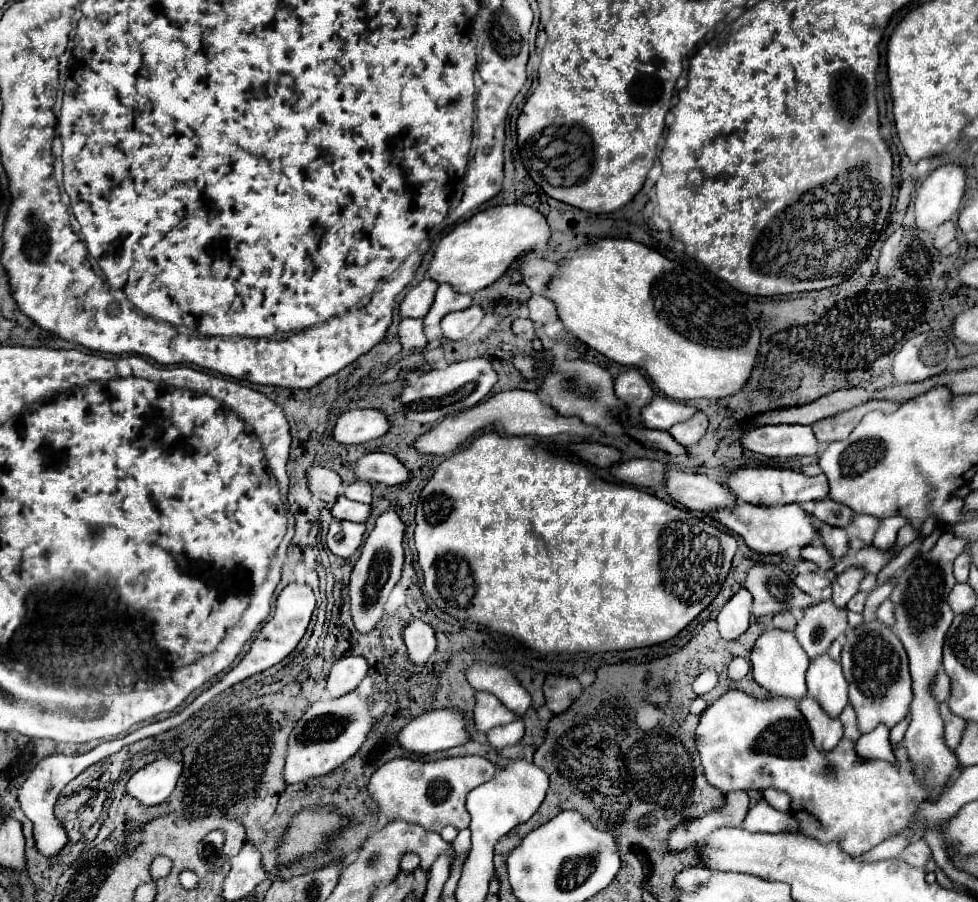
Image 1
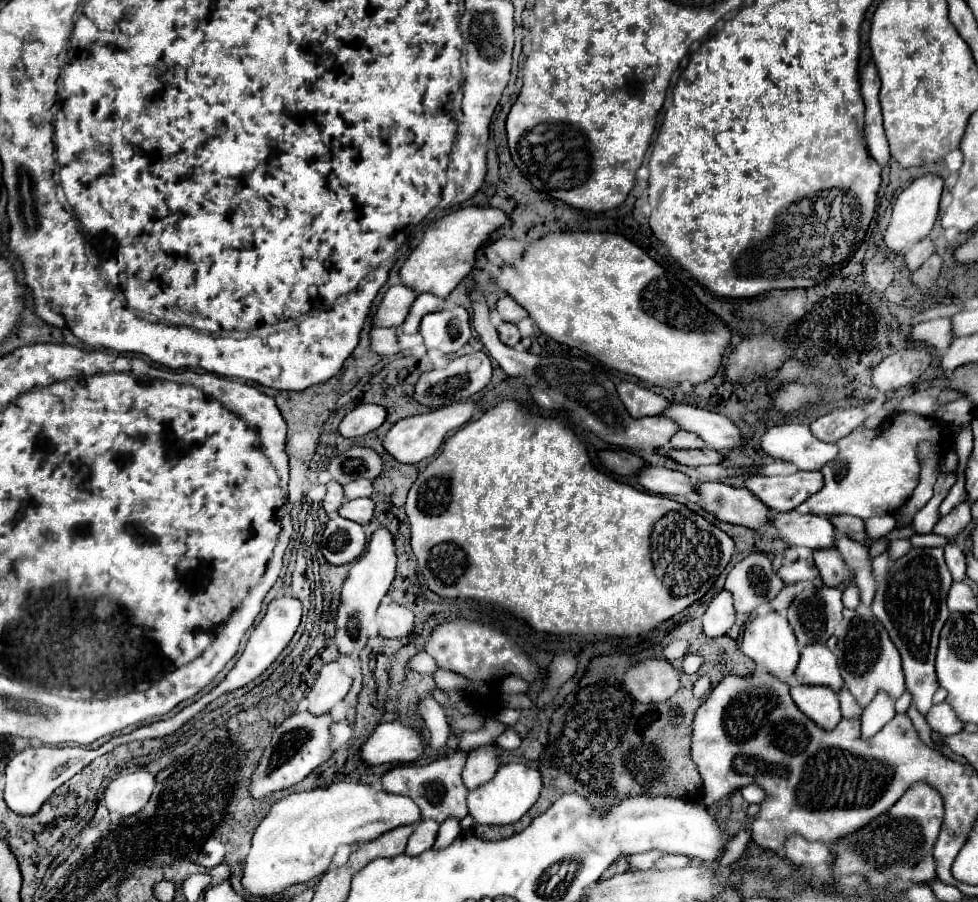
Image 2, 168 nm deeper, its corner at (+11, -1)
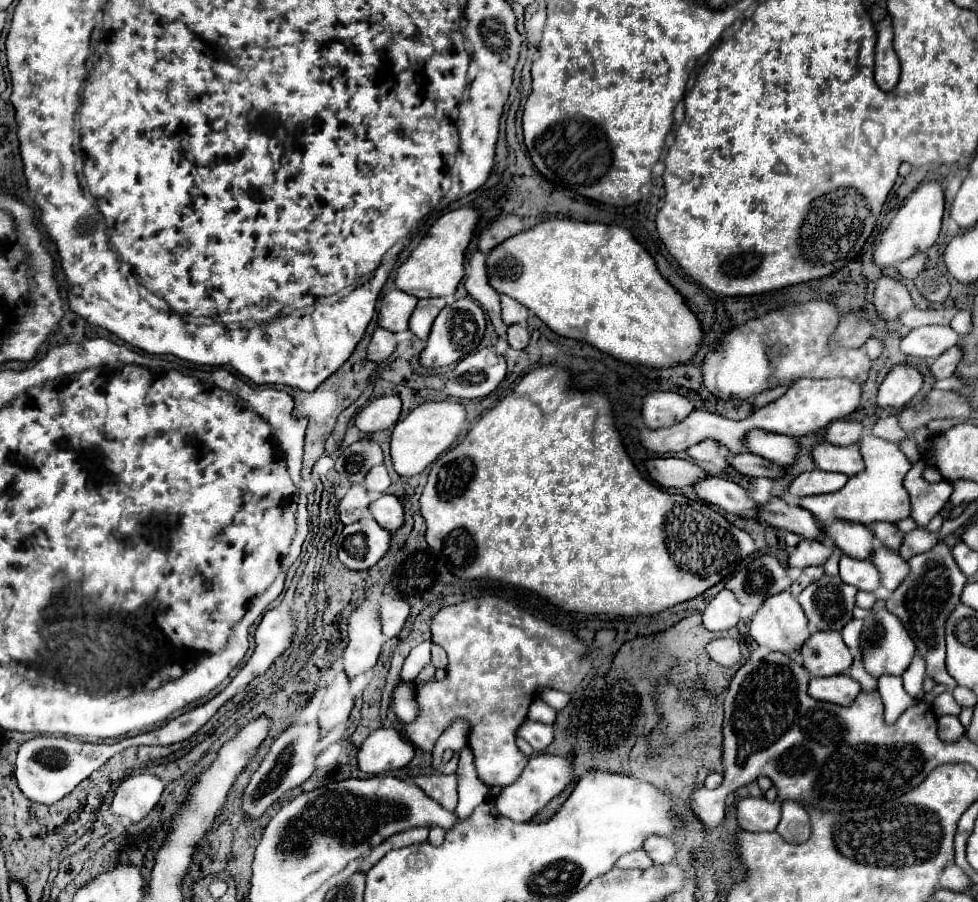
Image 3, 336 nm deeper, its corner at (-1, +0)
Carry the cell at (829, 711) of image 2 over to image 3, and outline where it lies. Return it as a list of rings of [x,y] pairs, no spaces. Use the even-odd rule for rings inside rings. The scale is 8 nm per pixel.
[[[843,673],[841,677],[813,677],[809,681],[809,695],[819,701],[831,701],[837,705],[851,705],[859,695],[861,685]]]

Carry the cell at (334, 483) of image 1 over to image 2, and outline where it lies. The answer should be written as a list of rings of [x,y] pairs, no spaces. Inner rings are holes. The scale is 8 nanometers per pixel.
[[[335,480],[327,482],[327,494],[325,494],[325,498],[323,498],[323,508],[325,508],[325,512],[327,512],[327,514],[335,514],[337,508],[339,508],[343,502],[345,502],[345,498],[343,498],[343,486],[337,484]]]

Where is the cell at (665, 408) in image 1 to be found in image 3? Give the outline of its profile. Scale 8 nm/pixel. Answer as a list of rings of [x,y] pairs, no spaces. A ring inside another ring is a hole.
[[[761,429],[751,431],[749,437],[745,439],[745,445],[749,447],[751,453],[761,455],[769,461],[781,463],[779,455],[783,455],[781,465],[793,465],[797,461],[797,453],[799,453],[799,445],[793,437],[779,435],[779,433],[767,433]]]

